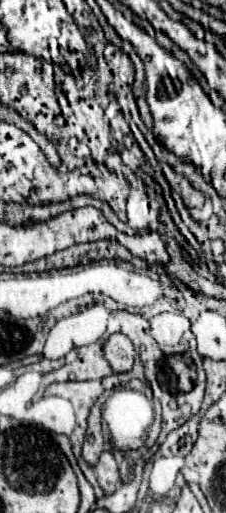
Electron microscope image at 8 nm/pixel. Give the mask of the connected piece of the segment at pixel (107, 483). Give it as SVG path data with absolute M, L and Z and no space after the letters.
M111 452L101 454L101 458L99 458L97 466L95 466L95 474L97 474L99 486L103 488L105 494L113 494L113 490L117 490L117 486L121 484L117 462L115 462Z

